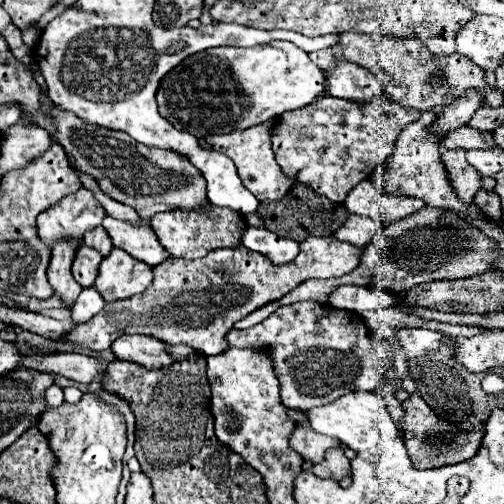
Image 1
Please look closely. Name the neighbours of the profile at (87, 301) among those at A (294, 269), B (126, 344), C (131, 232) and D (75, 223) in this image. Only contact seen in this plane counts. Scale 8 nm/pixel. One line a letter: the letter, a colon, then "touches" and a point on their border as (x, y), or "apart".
A: touches (93, 317)
B: apart
C: apart
D: apart

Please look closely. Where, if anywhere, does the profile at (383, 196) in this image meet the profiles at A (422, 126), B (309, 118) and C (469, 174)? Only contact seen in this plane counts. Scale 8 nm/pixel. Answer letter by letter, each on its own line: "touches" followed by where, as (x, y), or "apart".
A: touches (398, 195)
B: touches (355, 186)
C: apart

